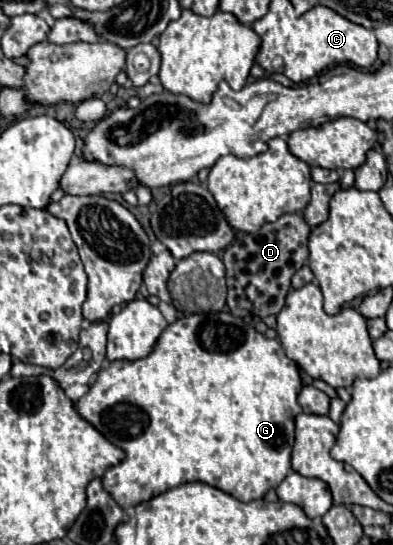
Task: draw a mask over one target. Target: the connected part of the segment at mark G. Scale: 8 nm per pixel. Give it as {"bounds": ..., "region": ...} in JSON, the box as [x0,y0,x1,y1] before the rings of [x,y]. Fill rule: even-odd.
{"bounds":[75,310,303,506],"region":[[[221,310],[221,312],[211,312],[211,314],[191,314],[185,318],[175,320],[165,328],[161,338],[157,340],[153,352],[147,358],[141,360],[117,360],[111,362],[109,368],[101,368],[97,374],[97,380],[89,386],[89,392],[75,404],[77,412],[93,424],[109,442],[119,446],[125,452],[125,460],[119,462],[117,466],[111,466],[103,474],[103,488],[121,504],[121,506],[137,506],[139,502],[145,502],[169,488],[175,488],[185,482],[205,482],[209,486],[215,486],[233,498],[241,502],[251,502],[257,498],[263,498],[269,488],[277,488],[279,482],[291,472],[291,448],[295,440],[295,416],[301,412],[301,406],[297,402],[297,394],[301,392],[303,382],[301,374],[295,362],[291,362],[281,344],[273,338],[267,338],[265,334],[259,334],[253,326],[245,324],[241,318],[235,318],[231,312]]]}

